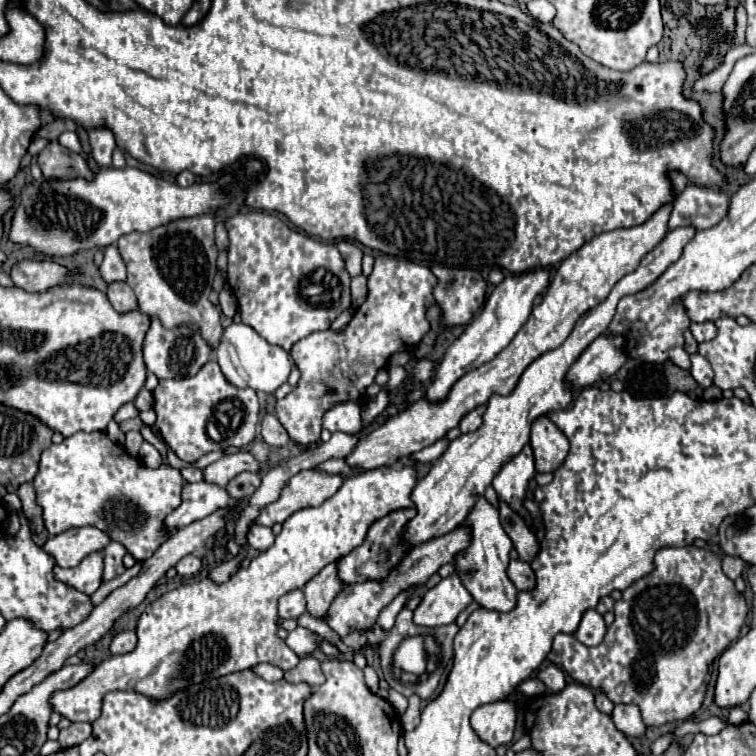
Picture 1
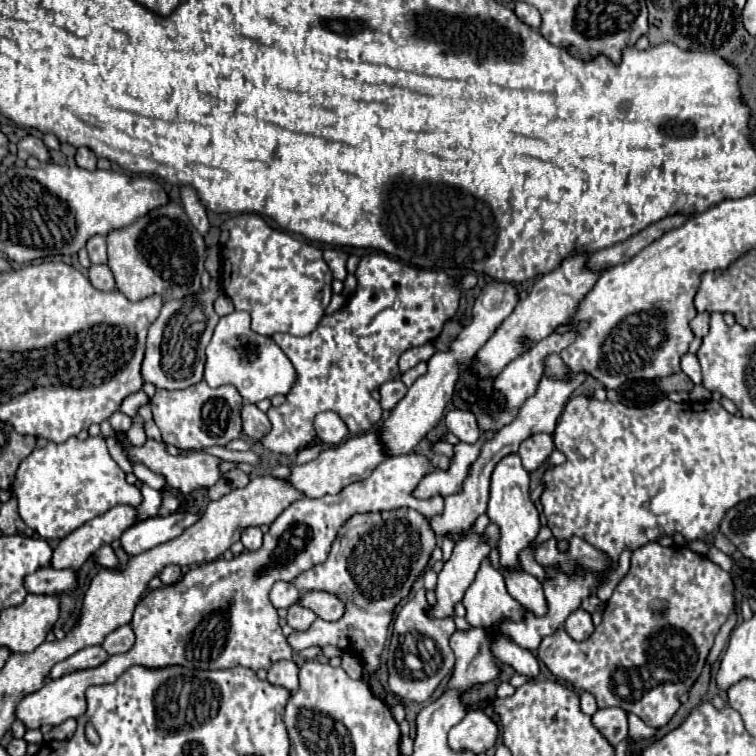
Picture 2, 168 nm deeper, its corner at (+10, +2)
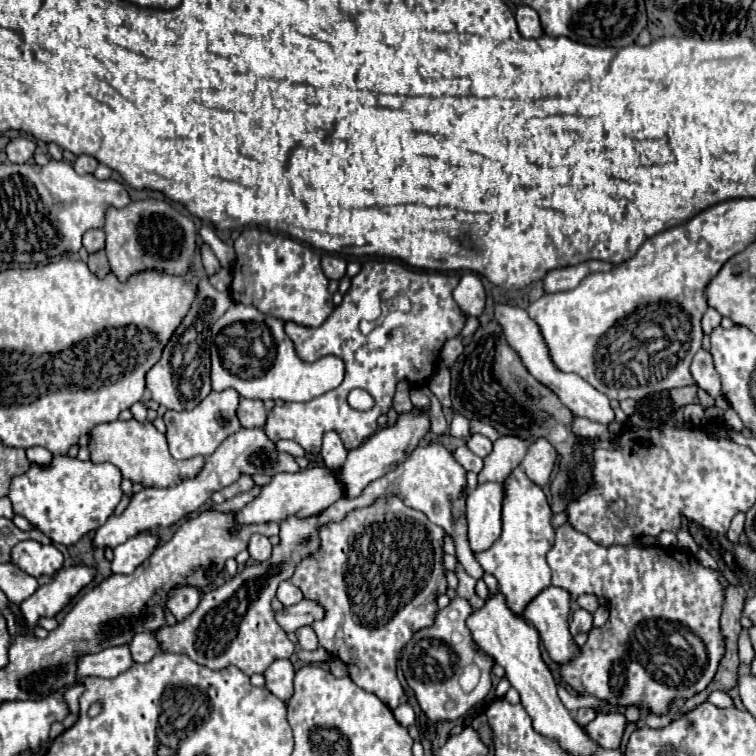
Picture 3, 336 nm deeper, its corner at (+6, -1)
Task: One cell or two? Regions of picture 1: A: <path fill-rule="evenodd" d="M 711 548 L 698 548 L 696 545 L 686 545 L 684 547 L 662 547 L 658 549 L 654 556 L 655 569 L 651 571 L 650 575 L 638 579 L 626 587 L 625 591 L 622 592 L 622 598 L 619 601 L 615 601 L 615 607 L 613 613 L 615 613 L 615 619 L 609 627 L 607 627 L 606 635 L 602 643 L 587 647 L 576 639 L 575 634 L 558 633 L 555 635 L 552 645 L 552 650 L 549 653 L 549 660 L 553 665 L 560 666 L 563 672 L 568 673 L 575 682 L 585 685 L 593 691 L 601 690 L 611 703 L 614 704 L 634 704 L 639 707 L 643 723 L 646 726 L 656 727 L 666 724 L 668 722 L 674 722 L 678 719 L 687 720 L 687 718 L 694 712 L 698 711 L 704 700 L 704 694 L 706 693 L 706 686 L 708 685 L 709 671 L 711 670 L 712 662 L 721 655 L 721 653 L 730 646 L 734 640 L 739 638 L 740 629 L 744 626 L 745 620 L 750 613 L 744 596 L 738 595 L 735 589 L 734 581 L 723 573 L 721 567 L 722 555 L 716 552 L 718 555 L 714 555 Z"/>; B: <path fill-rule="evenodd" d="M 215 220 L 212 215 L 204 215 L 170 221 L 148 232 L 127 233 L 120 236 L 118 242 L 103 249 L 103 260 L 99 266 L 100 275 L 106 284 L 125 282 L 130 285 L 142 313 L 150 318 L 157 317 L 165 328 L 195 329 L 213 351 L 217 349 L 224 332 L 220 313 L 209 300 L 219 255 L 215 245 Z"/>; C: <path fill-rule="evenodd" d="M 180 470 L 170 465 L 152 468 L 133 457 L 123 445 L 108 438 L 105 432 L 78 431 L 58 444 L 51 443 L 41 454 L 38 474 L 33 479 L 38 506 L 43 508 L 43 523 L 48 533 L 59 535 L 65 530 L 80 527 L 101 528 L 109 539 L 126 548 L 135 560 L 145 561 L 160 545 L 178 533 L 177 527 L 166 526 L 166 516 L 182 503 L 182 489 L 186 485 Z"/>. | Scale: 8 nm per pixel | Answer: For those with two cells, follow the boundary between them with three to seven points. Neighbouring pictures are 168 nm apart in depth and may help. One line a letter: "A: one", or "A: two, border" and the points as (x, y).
A: one
B: two, border (115, 243), (115, 247), (125, 264), (125, 282)
C: one

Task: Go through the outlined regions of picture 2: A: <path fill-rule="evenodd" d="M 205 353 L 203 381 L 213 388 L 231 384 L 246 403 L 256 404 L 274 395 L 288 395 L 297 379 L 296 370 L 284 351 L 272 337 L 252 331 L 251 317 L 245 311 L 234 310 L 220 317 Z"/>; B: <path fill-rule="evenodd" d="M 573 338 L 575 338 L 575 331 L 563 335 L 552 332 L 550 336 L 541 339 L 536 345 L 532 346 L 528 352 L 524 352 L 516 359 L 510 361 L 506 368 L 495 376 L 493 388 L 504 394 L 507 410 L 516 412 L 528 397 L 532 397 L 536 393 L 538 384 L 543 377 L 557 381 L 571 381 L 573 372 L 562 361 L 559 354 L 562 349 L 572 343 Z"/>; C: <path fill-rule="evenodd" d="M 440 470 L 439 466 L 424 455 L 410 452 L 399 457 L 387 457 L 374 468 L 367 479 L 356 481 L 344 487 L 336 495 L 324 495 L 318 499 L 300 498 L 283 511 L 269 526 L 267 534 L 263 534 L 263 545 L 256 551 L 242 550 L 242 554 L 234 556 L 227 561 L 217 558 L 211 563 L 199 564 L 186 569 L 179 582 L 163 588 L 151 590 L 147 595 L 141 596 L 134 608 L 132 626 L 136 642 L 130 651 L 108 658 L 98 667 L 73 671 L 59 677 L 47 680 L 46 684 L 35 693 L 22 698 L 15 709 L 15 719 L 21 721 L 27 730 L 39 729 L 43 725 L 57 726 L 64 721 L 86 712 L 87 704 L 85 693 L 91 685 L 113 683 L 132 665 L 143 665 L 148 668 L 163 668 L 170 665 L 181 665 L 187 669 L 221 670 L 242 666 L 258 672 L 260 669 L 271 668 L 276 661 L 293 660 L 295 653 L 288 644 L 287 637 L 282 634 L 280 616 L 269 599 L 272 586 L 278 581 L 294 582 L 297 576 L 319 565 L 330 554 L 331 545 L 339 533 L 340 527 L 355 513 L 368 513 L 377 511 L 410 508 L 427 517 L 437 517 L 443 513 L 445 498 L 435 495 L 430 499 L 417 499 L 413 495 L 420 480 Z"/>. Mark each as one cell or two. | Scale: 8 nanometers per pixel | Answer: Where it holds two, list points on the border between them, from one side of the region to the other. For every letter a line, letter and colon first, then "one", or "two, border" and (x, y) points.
A: one
B: two, border (558, 354), (550, 352), (543, 359), (543, 376)
C: one

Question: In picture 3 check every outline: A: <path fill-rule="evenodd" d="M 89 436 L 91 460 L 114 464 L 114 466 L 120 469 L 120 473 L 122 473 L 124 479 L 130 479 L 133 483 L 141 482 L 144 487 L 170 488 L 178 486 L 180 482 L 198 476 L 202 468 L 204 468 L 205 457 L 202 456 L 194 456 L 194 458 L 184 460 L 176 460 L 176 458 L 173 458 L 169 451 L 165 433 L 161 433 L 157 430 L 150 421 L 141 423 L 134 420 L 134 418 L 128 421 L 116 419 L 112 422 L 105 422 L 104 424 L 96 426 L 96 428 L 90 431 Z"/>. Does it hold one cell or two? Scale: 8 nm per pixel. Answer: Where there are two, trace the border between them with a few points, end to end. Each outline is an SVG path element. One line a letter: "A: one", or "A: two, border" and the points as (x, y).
A: one

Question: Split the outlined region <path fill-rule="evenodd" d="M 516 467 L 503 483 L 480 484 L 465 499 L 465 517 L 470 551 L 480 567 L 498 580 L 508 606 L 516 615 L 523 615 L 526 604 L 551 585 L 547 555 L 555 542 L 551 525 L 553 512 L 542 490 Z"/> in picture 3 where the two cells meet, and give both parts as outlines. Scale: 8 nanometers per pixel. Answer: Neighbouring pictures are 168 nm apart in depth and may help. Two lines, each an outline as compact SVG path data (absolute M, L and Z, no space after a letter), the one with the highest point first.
M516 467L503 481L504 498L501 512L501 535L492 548L475 554L480 567L498 580L508 606L516 615L523 615L526 604L544 588L551 585L551 570L547 555L555 542L555 528L551 525L553 512L542 490Z
M480 484L465 499L465 517L470 551L475 554L492 548L501 535L504 484Z

